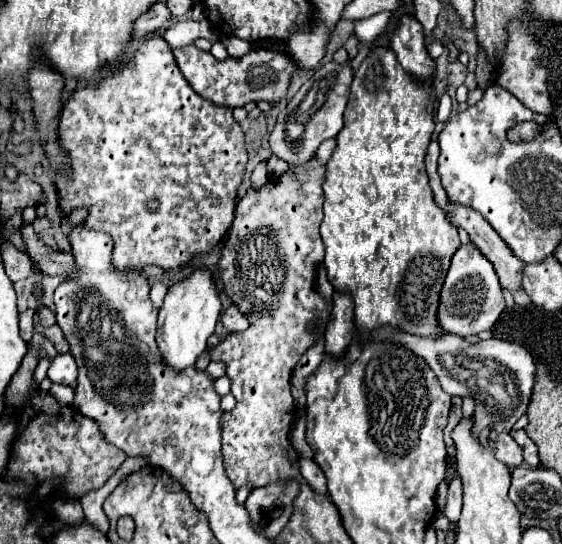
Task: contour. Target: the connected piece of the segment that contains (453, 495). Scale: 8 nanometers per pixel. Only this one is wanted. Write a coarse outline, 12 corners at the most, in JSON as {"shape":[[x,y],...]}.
{"shape":[[454,478],[448,488],[444,514],[456,524],[462,510],[462,484]]}

